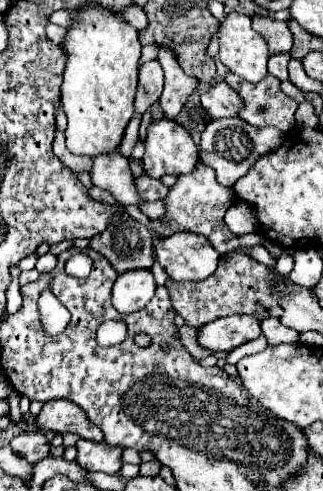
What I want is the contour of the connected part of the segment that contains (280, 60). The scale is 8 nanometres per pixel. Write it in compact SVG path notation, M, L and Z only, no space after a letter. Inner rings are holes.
M276 54L268 60L268 74L276 76L278 80L288 80L288 60L290 54Z

